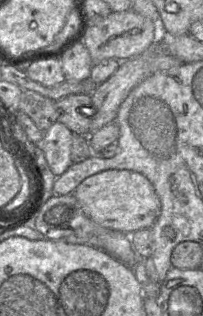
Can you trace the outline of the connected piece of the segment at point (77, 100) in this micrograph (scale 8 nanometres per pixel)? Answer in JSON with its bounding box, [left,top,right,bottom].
[55,94,93,136]

